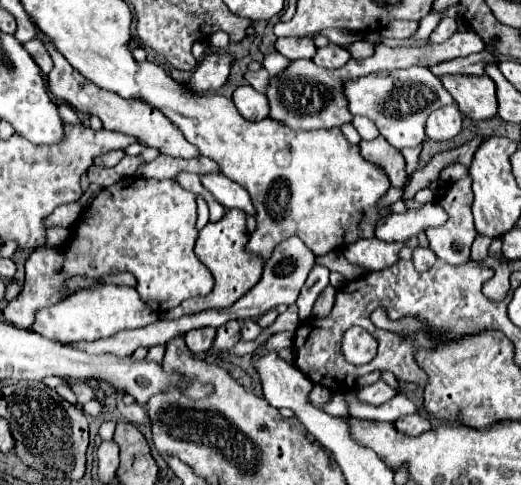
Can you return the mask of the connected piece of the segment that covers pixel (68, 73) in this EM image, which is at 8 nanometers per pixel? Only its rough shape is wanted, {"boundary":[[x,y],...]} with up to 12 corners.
{"boundary":[[46,40],[48,88],[106,130],[136,136],[166,156],[198,148],[154,106],[106,92]]}

